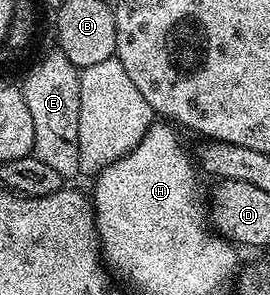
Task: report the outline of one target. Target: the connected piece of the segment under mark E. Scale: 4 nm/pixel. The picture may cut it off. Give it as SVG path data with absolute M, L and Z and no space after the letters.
M55 49L52 55L44 54L39 60L35 75L27 78L27 104L35 115L34 155L45 165L57 169L64 180L71 181L80 174L78 161L78 91L80 68L74 67L63 52Z

